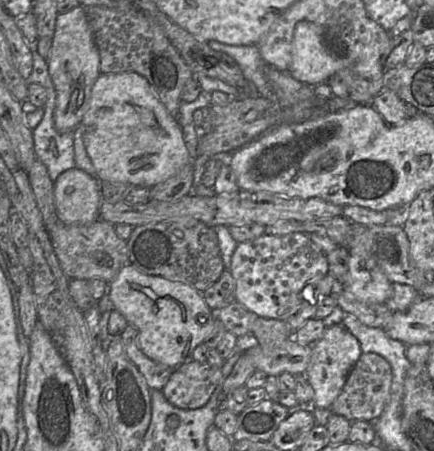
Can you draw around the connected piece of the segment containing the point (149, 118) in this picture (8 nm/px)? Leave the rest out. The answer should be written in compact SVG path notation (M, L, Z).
M136 72L101 73L79 126L100 180L151 188L193 161L178 120L159 101L147 79Z

